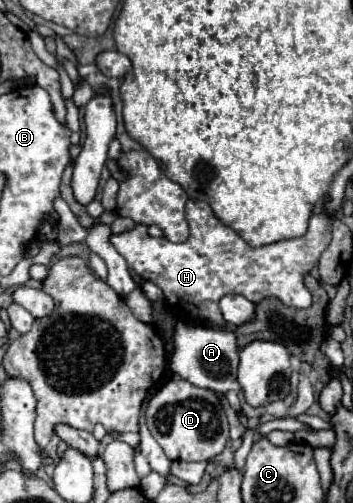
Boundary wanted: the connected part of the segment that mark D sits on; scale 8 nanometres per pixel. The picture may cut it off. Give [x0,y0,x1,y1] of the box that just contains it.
[145,376,229,462]

